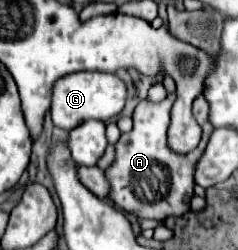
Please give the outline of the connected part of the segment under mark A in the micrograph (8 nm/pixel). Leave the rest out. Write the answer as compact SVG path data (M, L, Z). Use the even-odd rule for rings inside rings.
M170 93L162 103L142 101L134 111L134 127L122 133L116 143L116 157L112 165L104 171L108 179L108 199L126 213L134 213L138 219L154 219L162 223L166 217L180 217L190 211L190 199L194 195L194 173L196 165L206 149L206 143L214 131L208 119L208 103L202 95L196 97L192 113L202 127L200 145L188 155L176 155L166 145L168 117L176 101L176 93Z

